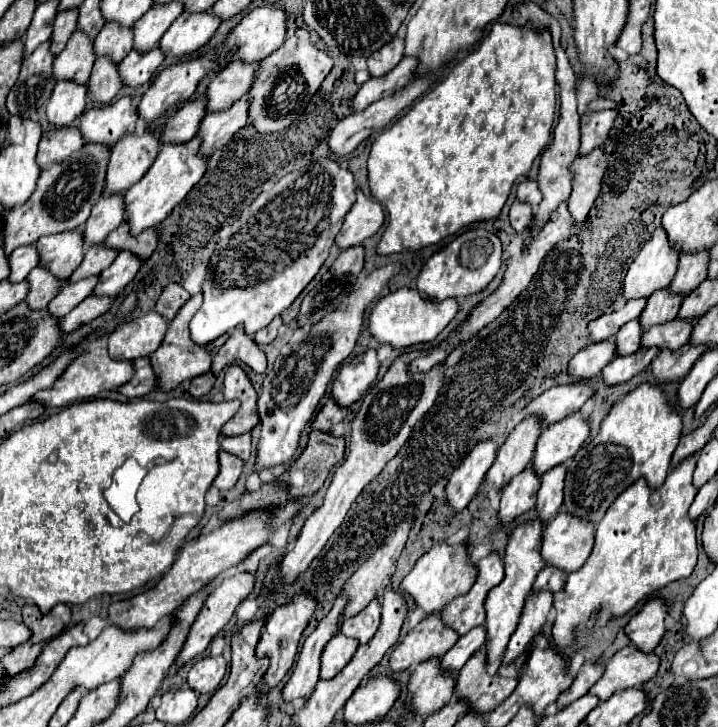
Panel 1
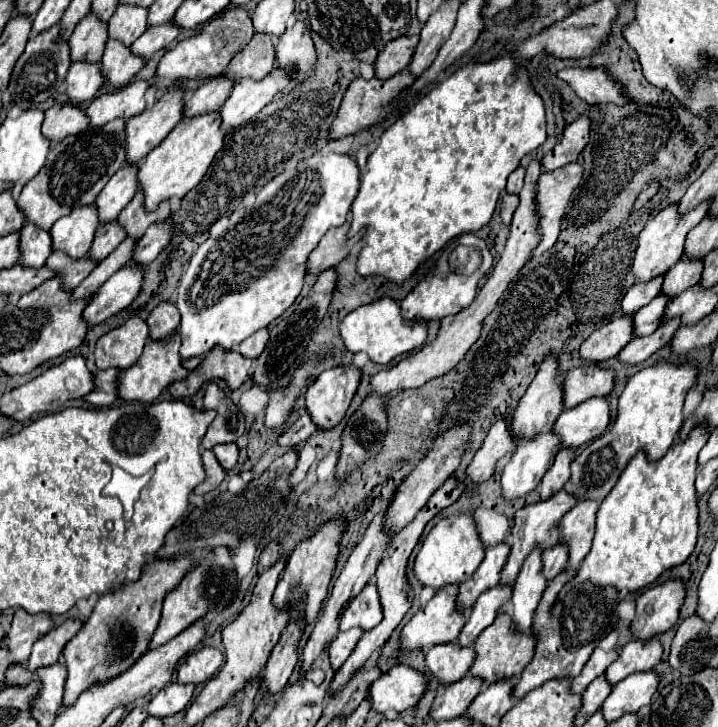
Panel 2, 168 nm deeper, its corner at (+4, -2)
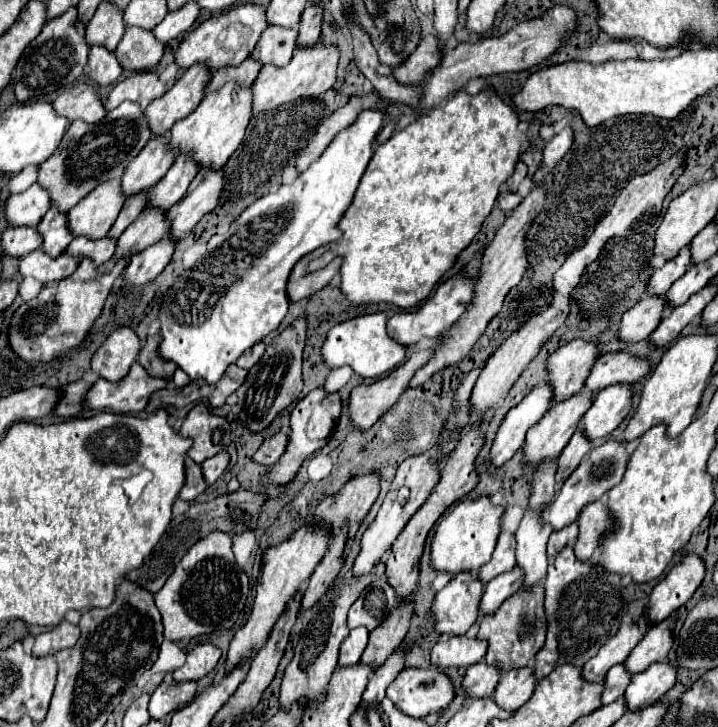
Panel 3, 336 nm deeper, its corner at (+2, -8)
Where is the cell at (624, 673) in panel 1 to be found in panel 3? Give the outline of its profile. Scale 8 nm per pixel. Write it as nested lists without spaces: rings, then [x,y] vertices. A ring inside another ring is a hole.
[[[674,616],[668,620],[654,624],[648,628],[646,636],[636,644],[636,648],[630,652],[630,656],[624,660],[626,672],[638,674],[644,672],[650,664],[666,660],[670,648],[672,648],[672,628],[674,628]]]

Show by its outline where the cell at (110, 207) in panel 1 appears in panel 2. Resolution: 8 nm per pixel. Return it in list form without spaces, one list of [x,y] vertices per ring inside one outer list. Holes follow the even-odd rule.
[[[138,164],[122,166],[108,180],[108,186],[104,186],[104,190],[100,192],[96,206],[98,206],[98,214],[100,214],[102,222],[116,220],[116,214],[120,214],[120,210],[134,198],[136,190],[138,190],[136,170],[138,170]]]

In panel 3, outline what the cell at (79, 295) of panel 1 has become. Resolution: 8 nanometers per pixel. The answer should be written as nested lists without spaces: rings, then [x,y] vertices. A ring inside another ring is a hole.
[[[142,212],[138,220],[134,220],[134,224],[130,224],[130,228],[126,228],[126,232],[118,238],[114,258],[132,258],[144,248],[162,240],[166,236],[166,224],[162,224],[162,216],[164,212],[150,212],[150,216]]]

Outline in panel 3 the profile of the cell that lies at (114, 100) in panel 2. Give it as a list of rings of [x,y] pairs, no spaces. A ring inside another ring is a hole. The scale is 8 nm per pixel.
[[[138,72],[138,74],[122,78],[112,88],[108,98],[104,100],[104,108],[106,108],[106,112],[110,112],[116,106],[120,106],[124,100],[134,100],[138,104],[146,102],[146,106],[148,106],[164,92],[166,92],[166,84],[162,84],[158,80],[156,72]]]

